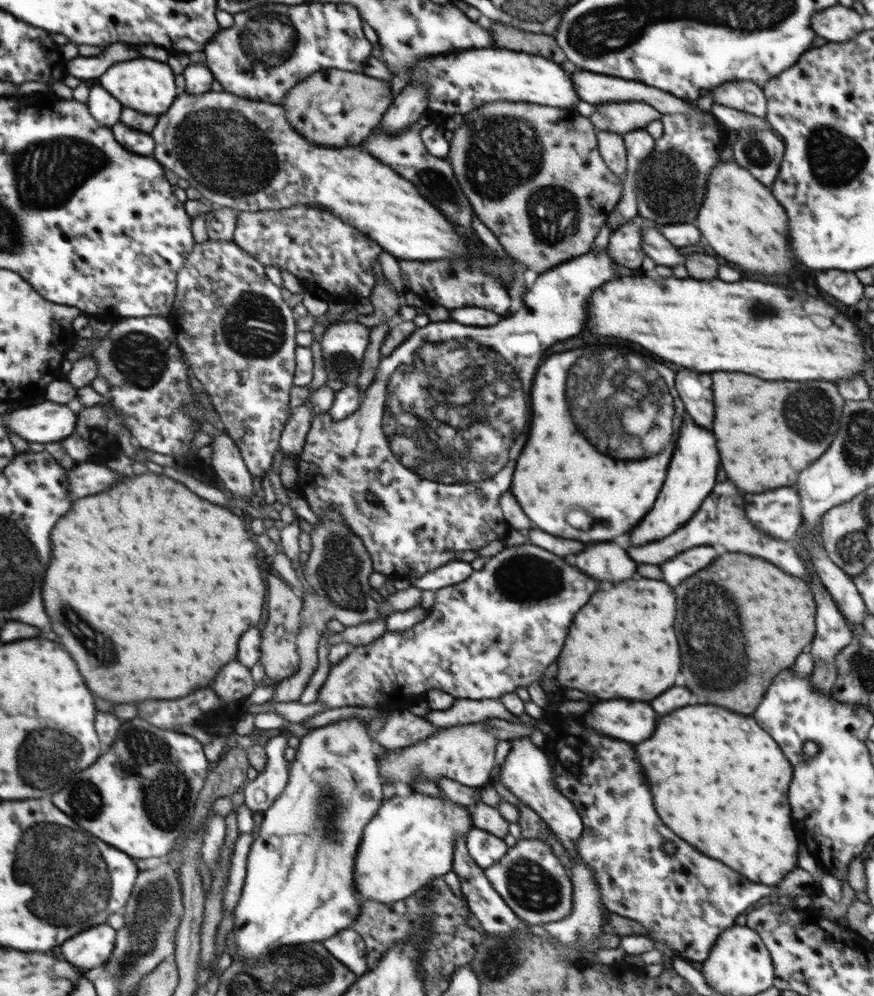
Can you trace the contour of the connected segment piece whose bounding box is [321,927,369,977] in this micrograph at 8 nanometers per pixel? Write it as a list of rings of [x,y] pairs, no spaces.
[[[354,927],[341,930],[338,934],[321,941],[321,944],[355,975],[360,977],[369,970],[365,942]]]

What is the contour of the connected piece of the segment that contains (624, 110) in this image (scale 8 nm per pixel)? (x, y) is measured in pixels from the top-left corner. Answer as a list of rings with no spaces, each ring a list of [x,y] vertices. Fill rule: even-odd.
[[[608,101],[596,105],[596,111],[589,117],[595,128],[624,135],[632,130],[644,129],[653,120],[660,120],[662,114],[644,101]]]

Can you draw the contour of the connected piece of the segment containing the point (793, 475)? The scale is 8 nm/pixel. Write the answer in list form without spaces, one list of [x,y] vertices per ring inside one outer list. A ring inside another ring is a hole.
[[[714,372],[710,374],[714,380],[714,404],[716,404],[716,420],[714,420],[714,434],[718,438],[718,450],[720,450],[720,460],[722,466],[728,474],[728,478],[744,492],[764,492],[770,489],[794,486],[798,481],[798,472],[802,472],[806,466],[810,466],[814,460],[820,458],[820,454],[824,454],[831,442],[835,439],[835,434],[841,426],[842,412],[845,400],[838,391],[838,387],[833,382],[766,382],[762,378],[750,376],[750,374],[726,374],[726,372]]]

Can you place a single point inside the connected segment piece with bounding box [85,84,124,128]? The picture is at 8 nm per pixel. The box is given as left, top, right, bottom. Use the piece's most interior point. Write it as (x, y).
(105, 108)

